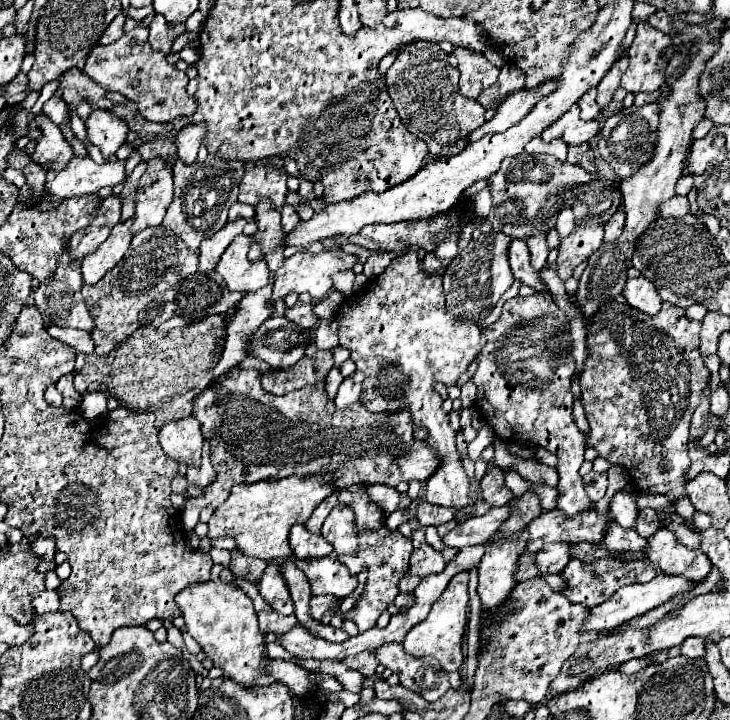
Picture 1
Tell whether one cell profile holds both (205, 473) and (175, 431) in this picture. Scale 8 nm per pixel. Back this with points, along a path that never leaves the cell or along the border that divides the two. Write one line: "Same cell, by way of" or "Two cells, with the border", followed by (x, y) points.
Two cells, with the border (189, 467), (200, 467), (205, 439)

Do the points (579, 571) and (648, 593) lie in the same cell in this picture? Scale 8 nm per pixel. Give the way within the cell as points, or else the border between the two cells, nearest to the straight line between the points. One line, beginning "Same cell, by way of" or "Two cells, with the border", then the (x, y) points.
Two cells, with the border (589, 609), (602, 604), (602, 602), (605, 602), (612, 594), (615, 594), (624, 586), (650, 583), (657, 576), (658, 572)

